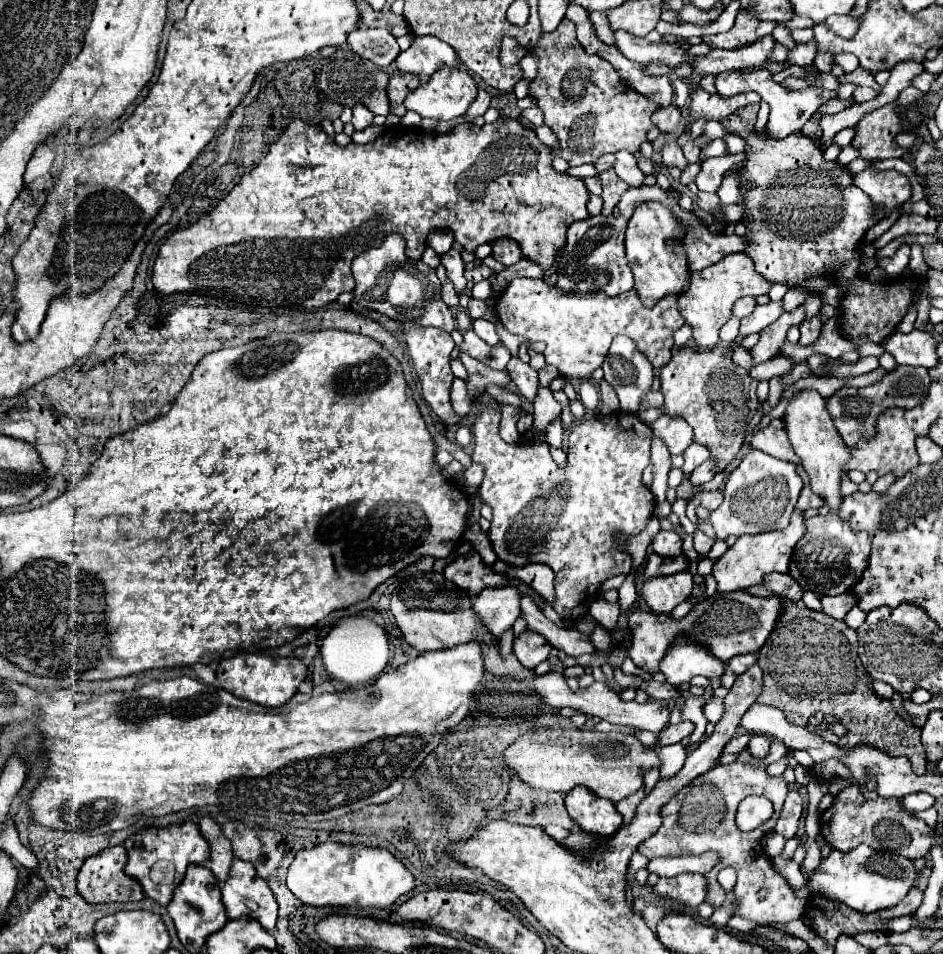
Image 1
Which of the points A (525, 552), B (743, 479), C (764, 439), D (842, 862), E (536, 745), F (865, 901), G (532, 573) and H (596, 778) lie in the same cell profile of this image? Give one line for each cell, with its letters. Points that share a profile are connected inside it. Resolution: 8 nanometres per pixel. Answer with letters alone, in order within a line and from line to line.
A
B
C
D F
E H
G

